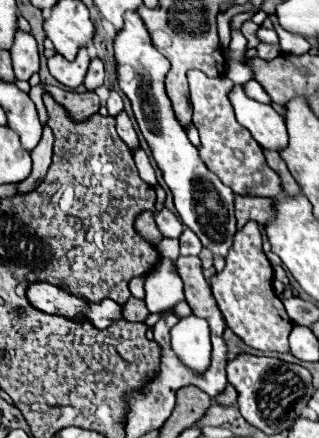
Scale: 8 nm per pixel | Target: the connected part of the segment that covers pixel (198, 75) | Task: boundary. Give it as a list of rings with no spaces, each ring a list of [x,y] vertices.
[[[199,70],[187,72],[189,90],[191,90],[191,106],[193,106],[193,124],[201,136],[201,150],[199,156],[205,166],[215,172],[223,184],[227,184],[239,196],[265,196],[275,198],[283,192],[279,176],[267,168],[265,156],[261,146],[253,140],[247,128],[243,128],[233,114],[229,92],[233,82],[227,76],[209,78]]]

